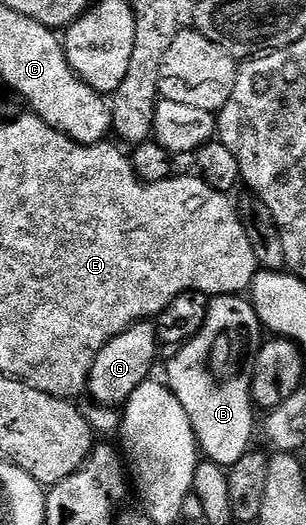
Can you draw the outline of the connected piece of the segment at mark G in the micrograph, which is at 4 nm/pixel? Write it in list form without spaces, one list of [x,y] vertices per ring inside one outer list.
[[[152,320],[138,321],[127,331],[115,335],[115,339],[111,339],[111,343],[107,343],[107,347],[95,355],[95,363],[89,372],[88,396],[93,396],[92,400],[98,405],[124,406],[131,395],[135,395],[137,388],[154,376],[153,364],[157,361],[157,349],[157,326]]]

